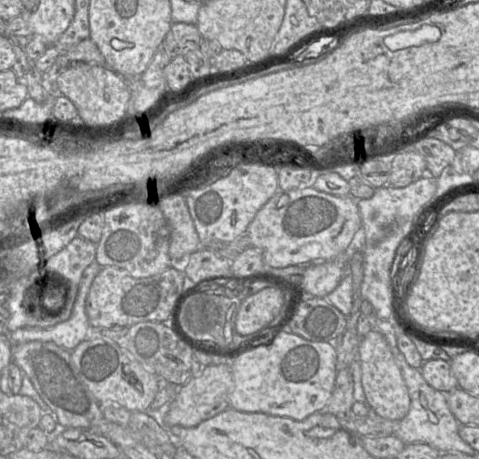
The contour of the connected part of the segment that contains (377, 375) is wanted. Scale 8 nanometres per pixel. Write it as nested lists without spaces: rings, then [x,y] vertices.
[[[371,330],[360,341],[358,360],[361,365],[361,383],[366,401],[374,412],[389,420],[401,420],[410,409],[410,396],[393,354],[384,336]]]

